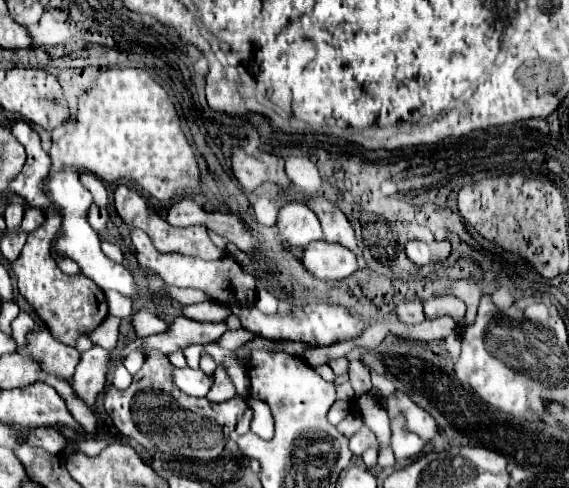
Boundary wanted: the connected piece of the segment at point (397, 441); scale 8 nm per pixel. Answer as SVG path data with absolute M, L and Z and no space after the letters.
M398 417L392 423L392 451L396 459L410 459L418 455L424 447L424 439L420 439L416 433L408 433L402 429L402 419Z

